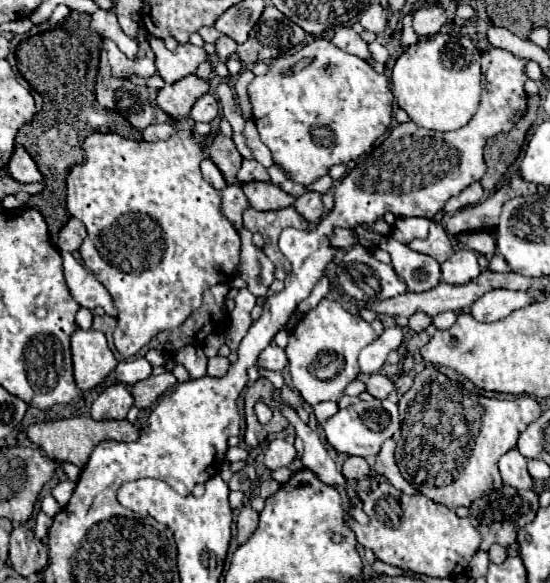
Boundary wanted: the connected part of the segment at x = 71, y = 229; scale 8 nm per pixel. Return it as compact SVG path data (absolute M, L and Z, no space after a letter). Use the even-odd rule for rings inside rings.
M71 218L58 234L57 248L65 252L75 252L81 246L85 234L85 226L77 218Z

